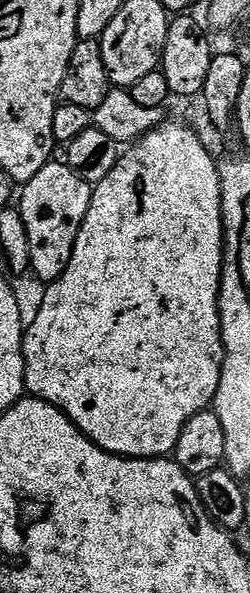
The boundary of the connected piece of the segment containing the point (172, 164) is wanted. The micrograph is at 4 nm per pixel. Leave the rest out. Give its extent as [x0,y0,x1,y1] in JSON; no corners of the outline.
[23,119,225,458]

